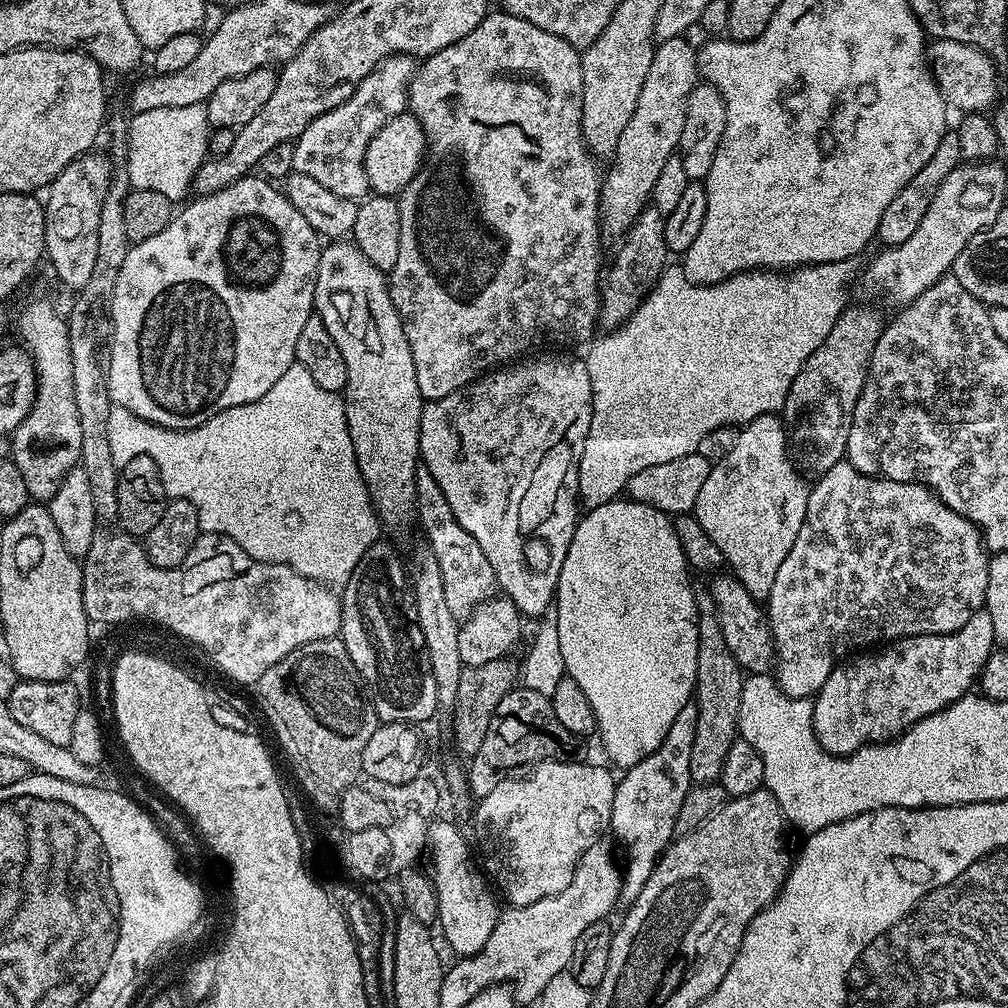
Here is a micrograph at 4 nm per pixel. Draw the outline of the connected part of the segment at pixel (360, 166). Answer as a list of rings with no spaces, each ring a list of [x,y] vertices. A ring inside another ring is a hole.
[[[406,55],[387,56],[377,64],[376,69],[354,90],[346,102],[326,110],[302,130],[302,134],[292,144],[294,162],[292,172],[310,174],[326,190],[334,190],[342,198],[357,202],[369,195],[366,178],[366,146],[370,138],[390,122],[390,118],[400,116],[408,108],[408,87],[414,75],[413,57]]]

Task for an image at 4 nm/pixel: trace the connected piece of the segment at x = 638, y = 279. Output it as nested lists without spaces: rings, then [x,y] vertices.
[[[646,206],[638,214],[638,218],[619,241],[620,249],[612,260],[612,269],[607,269],[606,279],[602,284],[600,294],[599,327],[612,330],[625,324],[636,313],[636,307],[656,285],[656,279],[663,274],[669,263],[670,253],[664,241],[665,213],[657,208]]]

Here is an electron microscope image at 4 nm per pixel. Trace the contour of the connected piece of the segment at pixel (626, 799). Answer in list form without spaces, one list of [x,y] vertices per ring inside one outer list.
[[[690,702],[682,714],[674,718],[674,726],[666,730],[662,746],[658,746],[654,754],[642,758],[642,762],[627,769],[619,777],[608,822],[610,832],[616,835],[617,842],[624,847],[619,899],[625,905],[632,904],[634,898],[638,898],[665,848],[674,839],[678,809],[682,806],[682,798],[686,798],[694,783],[690,774],[690,746],[694,746],[695,725],[696,705]]]

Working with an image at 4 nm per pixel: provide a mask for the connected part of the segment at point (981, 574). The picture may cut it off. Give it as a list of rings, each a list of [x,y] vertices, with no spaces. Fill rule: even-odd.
[[[847,462],[830,466],[830,470],[826,470],[815,483],[811,485],[808,494],[806,518],[802,522],[802,530],[798,530],[798,538],[794,538],[794,546],[790,546],[790,554],[786,554],[786,560],[782,562],[782,566],[778,566],[774,586],[770,586],[770,594],[766,601],[768,629],[772,632],[774,645],[774,679],[786,695],[796,698],[815,697],[820,691],[822,682],[830,678],[837,663],[857,650],[864,650],[881,642],[900,640],[904,636],[950,634],[966,626],[966,622],[970,622],[972,615],[985,607],[984,595],[988,585],[990,556],[984,547],[979,528],[966,518],[962,518],[957,512],[950,510],[923,484],[907,484],[881,480],[875,476],[864,476],[853,464]]]

